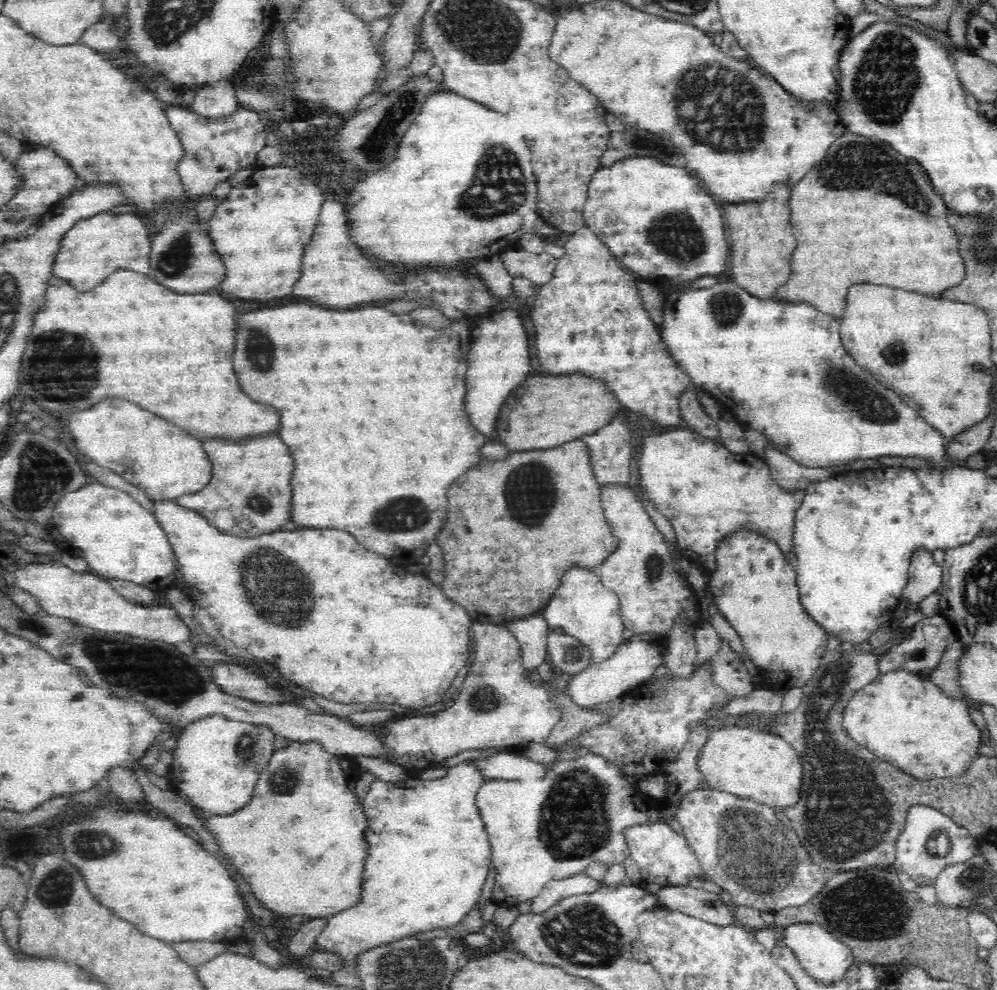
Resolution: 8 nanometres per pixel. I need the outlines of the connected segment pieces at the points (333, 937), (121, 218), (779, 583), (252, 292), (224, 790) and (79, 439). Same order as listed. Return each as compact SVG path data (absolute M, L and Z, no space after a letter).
M472 761L460 762L447 769L446 776L438 779L412 779L384 782L374 779L361 804L368 826L364 840L368 844L368 856L362 874L360 900L346 910L329 917L326 926L315 938L314 948L326 950L336 956L348 971L358 971L358 958L378 946L392 944L404 937L450 928L458 924L476 904L482 886L491 868L490 843L482 819L475 805L479 786L485 782L482 769Z
M102 214L84 218L68 229L59 240L52 274L60 280L66 280L78 292L94 290L114 274L116 270L132 270L148 275L151 270L150 251L154 234L152 226L142 222L142 216L130 214Z
M740 530L724 538L716 550L716 570L708 580L709 601L714 601L718 611L742 639L743 652L757 668L767 688L776 691L803 688L814 677L828 648L829 634L826 627L816 622L800 601L798 577L779 546L747 530Z
M279 164L256 169L249 178L232 187L230 194L217 202L213 218L206 223L207 238L226 270L218 288L226 294L234 294L236 298L258 302L288 296L298 280L298 258L302 256L306 238L310 238L310 230L314 230L322 198L322 190L312 184L304 172Z
M211 714L174 729L176 747L165 776L170 788L200 810L222 816L234 814L250 799L261 772L276 752L275 732L266 725Z
M116 400L100 402L98 406L70 416L70 438L82 456L94 464L110 468L122 480L141 488L151 501L174 500L202 490L210 480L210 461L203 443L186 438L182 430L154 418L154 414L130 404Z

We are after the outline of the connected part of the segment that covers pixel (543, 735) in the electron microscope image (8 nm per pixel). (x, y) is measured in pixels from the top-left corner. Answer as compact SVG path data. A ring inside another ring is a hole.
M475 621L471 628L472 636L474 636L474 661L464 678L462 692L456 696L456 700L450 708L446 708L438 714L429 712L425 716L416 716L416 718L397 716L387 721L381 727L386 761L401 766L405 771L412 772L412 770L436 767L436 764L442 766L448 758L468 750L505 747L510 752L522 752L526 751L532 743L544 744L547 742L552 727L560 720L562 714L560 710L556 709L556 705L550 703L546 685L540 683L537 678L524 677L521 646L518 639L504 625Z

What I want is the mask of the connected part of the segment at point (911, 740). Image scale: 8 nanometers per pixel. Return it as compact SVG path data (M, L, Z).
M894 670L880 674L878 678L858 690L842 712L842 728L848 737L867 749L883 763L890 763L916 778L931 779L959 775L969 762L979 755L980 730L972 722L966 700L954 699L931 682L907 670Z

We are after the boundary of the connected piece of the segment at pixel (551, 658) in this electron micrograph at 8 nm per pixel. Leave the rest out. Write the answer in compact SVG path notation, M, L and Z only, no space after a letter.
M550 630L545 641L548 653L547 662L557 673L572 676L592 664L590 649L582 646L568 634L558 634Z

